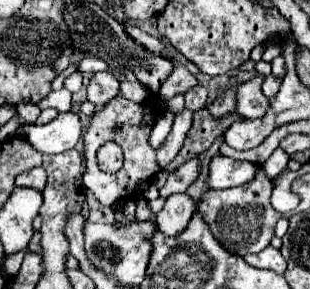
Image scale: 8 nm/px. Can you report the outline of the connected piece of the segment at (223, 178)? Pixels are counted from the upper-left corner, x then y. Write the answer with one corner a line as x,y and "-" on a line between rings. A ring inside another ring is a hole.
218,154
210,162
208,186
212,190
226,190
226,188
242,186
244,182
250,182
250,178
254,178
254,172
256,172
254,164

